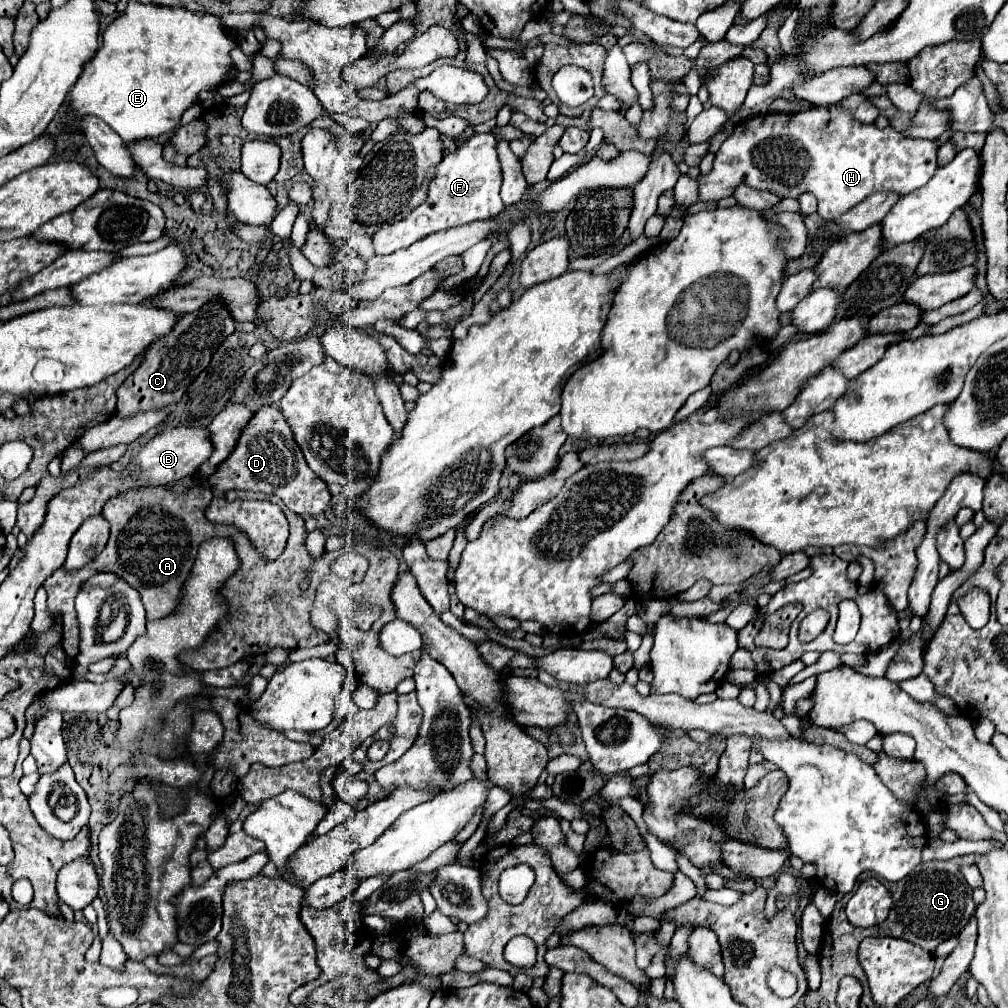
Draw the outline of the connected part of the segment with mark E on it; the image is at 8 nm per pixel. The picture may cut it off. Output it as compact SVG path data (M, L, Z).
M129 4L123 16L117 16L107 30L103 32L103 44L95 52L95 56L85 64L83 74L71 90L69 108L73 112L71 120L77 122L83 116L101 118L111 130L115 130L125 144L157 138L173 130L183 112L193 106L197 94L201 90L217 88L225 82L227 74L235 70L233 60L229 58L229 50L235 48L237 42L215 16L197 16L183 8L169 8L159 4Z

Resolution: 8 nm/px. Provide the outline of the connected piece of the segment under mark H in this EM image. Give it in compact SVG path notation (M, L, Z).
M839 104L813 106L807 112L797 114L761 114L735 124L733 134L721 144L715 154L709 174L699 176L699 200L719 202L733 196L739 184L757 190L769 190L781 198L799 198L803 192L811 192L819 200L819 216L835 220L873 192L895 192L899 196L909 194L925 186L937 170L937 144L931 140L903 138L901 132L891 126L879 130L873 124L855 124Z

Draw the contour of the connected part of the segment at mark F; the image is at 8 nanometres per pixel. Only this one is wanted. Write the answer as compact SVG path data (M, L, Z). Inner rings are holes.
M477 134L455 152L443 156L433 180L429 182L427 200L417 206L405 220L388 220L379 232L373 234L375 254L391 254L397 248L407 248L415 240L429 236L451 226L469 224L473 220L487 220L503 212L505 204L499 196L501 190L501 166L497 158L497 142L493 134Z

